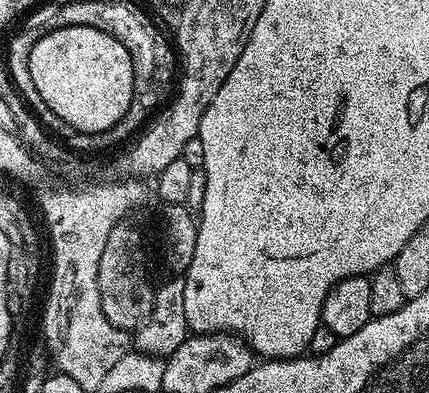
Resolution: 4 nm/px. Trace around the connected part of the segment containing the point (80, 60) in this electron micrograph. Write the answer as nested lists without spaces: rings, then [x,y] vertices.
[[[61,27],[44,37],[34,40],[30,55],[26,58],[26,68],[32,77],[32,85],[36,85],[36,93],[40,93],[42,103],[56,113],[58,119],[68,121],[80,133],[94,135],[98,131],[107,131],[124,117],[128,105],[132,101],[134,78],[132,77],[132,57],[128,57],[128,49],[116,41],[108,33],[91,27]]]

